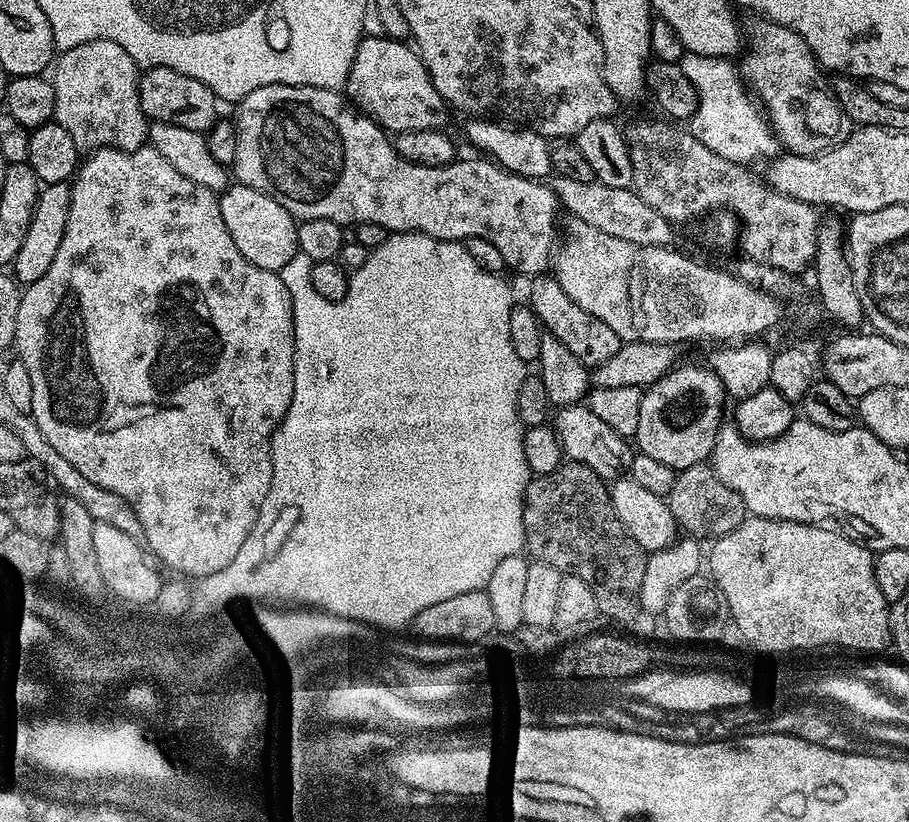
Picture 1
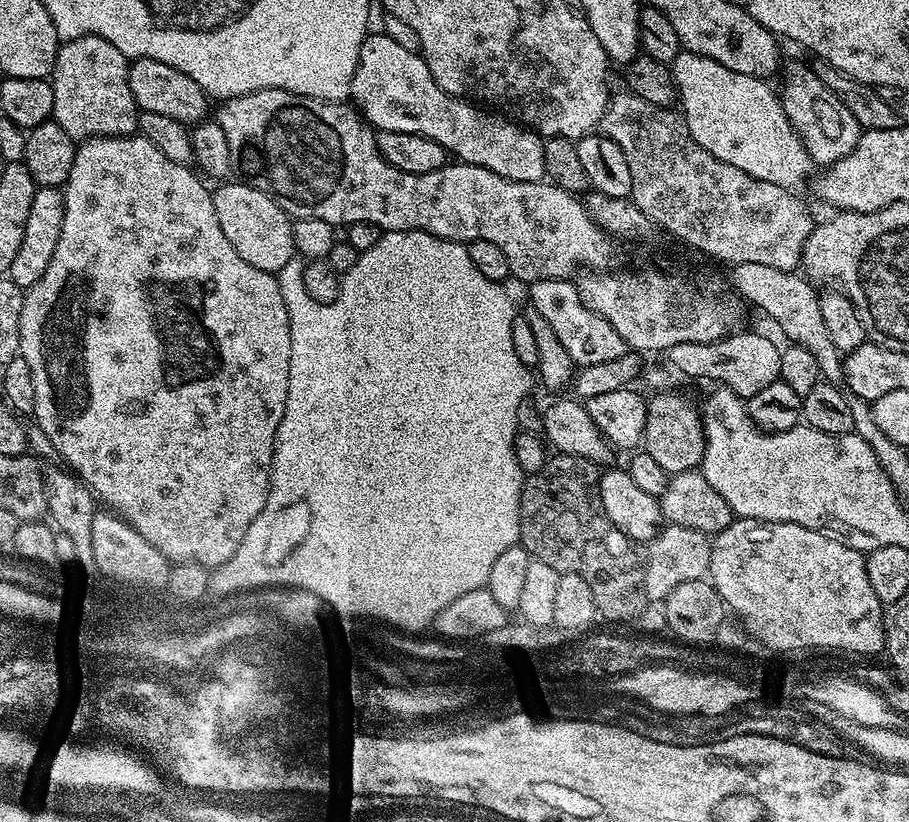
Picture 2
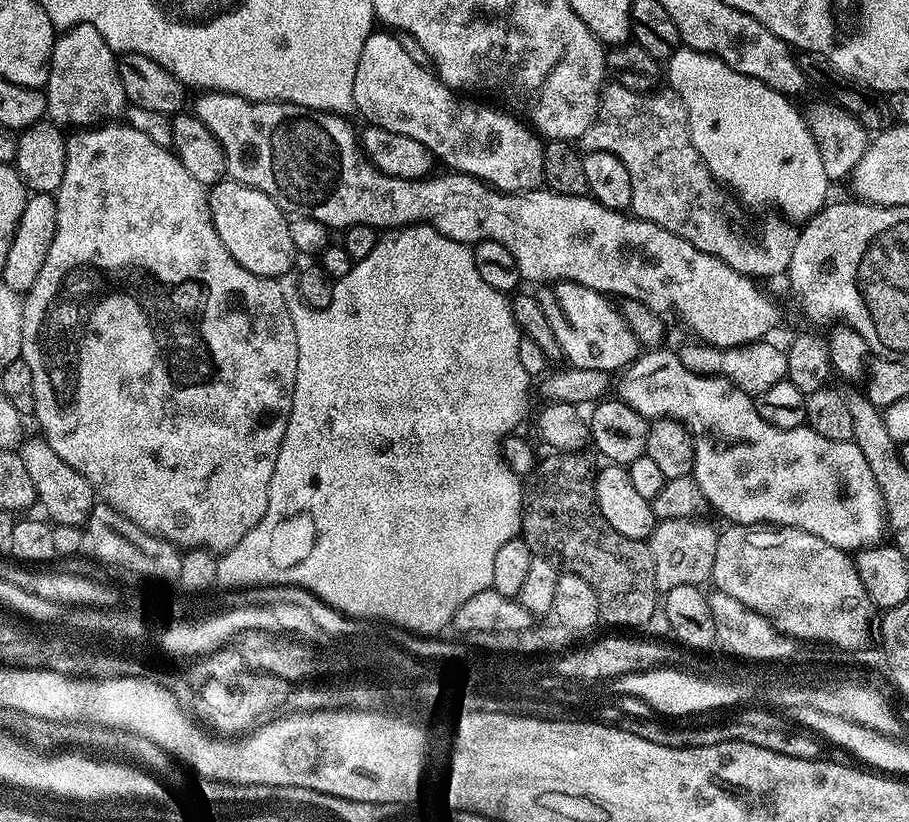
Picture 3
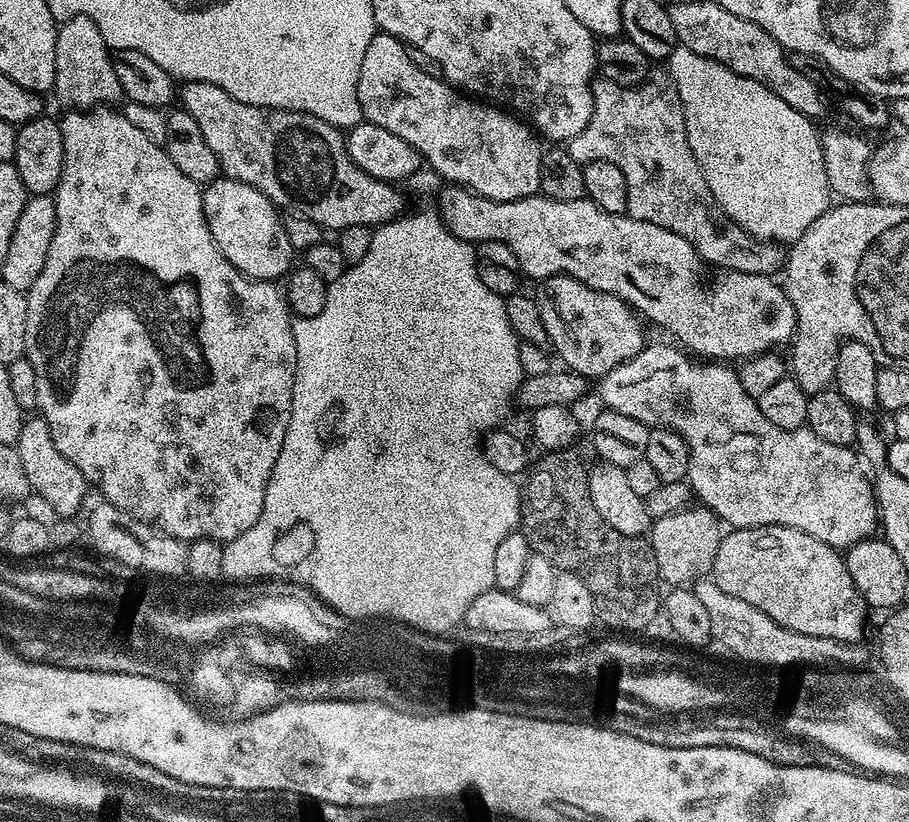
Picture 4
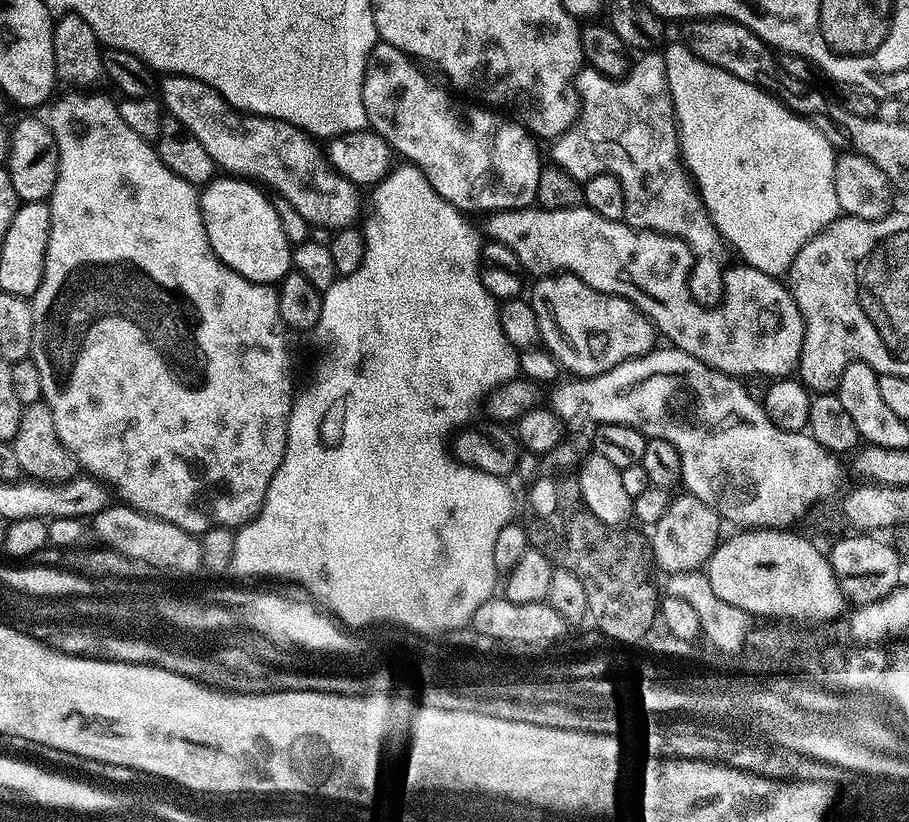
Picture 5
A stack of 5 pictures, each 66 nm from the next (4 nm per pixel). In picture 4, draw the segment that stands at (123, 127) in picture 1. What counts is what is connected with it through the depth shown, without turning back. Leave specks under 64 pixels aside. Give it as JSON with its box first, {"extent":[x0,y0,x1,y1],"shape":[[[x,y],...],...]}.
{"extent":[51,16,124,110],"shape":[[[72,16],[69,20],[63,21],[56,29],[56,49],[54,50],[54,82],[52,83],[51,91],[56,92],[56,100],[61,104],[61,109],[64,110],[87,110],[90,108],[98,108],[101,106],[112,106],[117,102],[116,99],[121,99],[124,96],[122,86],[118,82],[118,74],[114,74],[114,66],[112,65],[113,53],[108,47],[108,43],[102,38],[102,30],[98,30],[98,26],[94,26],[94,22],[85,16]]]}

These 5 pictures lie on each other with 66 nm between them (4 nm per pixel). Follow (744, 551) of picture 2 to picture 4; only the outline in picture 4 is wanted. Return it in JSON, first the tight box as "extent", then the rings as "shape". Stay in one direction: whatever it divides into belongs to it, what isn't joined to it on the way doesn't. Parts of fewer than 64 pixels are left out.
{"extent":[711,526,869,639],"shape":[[[761,526],[738,528],[721,539],[716,561],[711,570],[714,581],[721,590],[735,598],[748,602],[758,610],[767,612],[774,623],[785,628],[789,625],[803,632],[820,633],[821,636],[851,639],[860,633],[861,617],[869,613],[869,607],[858,594],[854,582],[844,565],[844,557],[826,542],[810,538],[802,530]]]}

